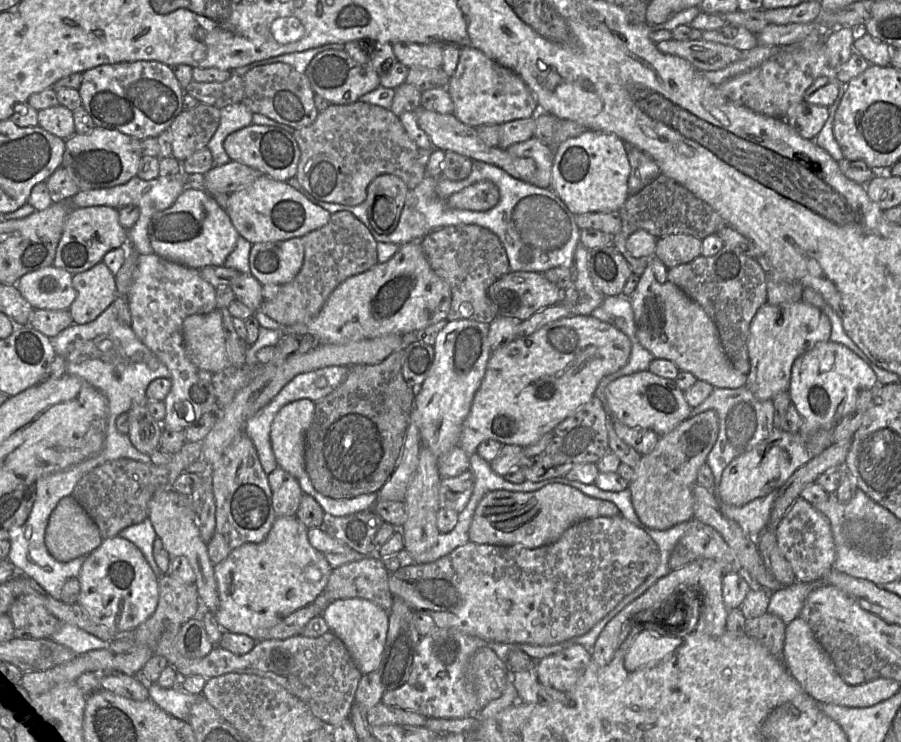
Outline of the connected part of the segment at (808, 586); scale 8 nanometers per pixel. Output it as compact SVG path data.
M796 581L790 586L781 587L772 592L767 613L780 617L786 625L790 624L800 614L810 592L824 584L828 583L824 581L810 583Z

